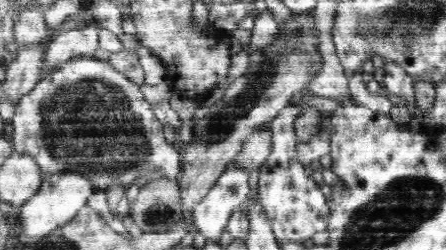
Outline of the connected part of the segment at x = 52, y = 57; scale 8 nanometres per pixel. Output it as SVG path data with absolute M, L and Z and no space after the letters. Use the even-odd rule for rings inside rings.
M97 22L82 24L69 31L58 31L46 46L46 64L41 70L41 78L56 66L69 62L71 58L93 57L99 48L99 25Z

